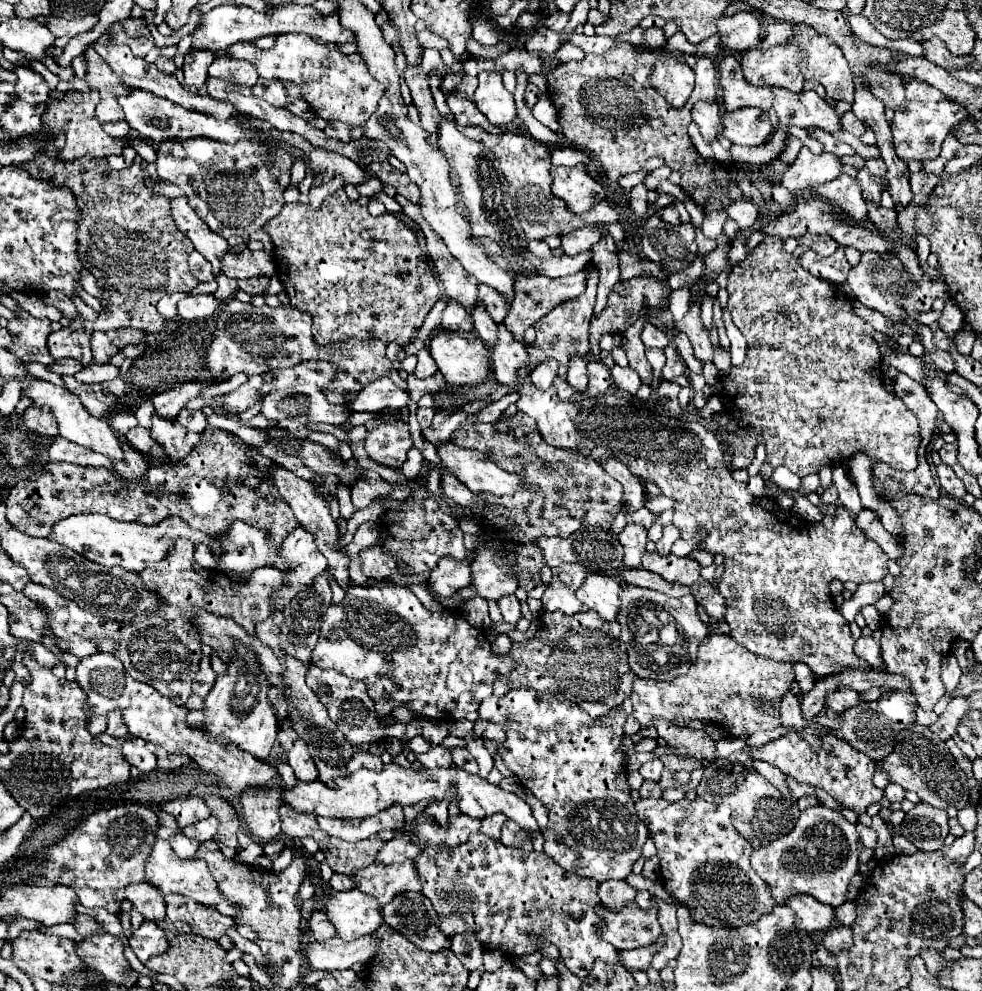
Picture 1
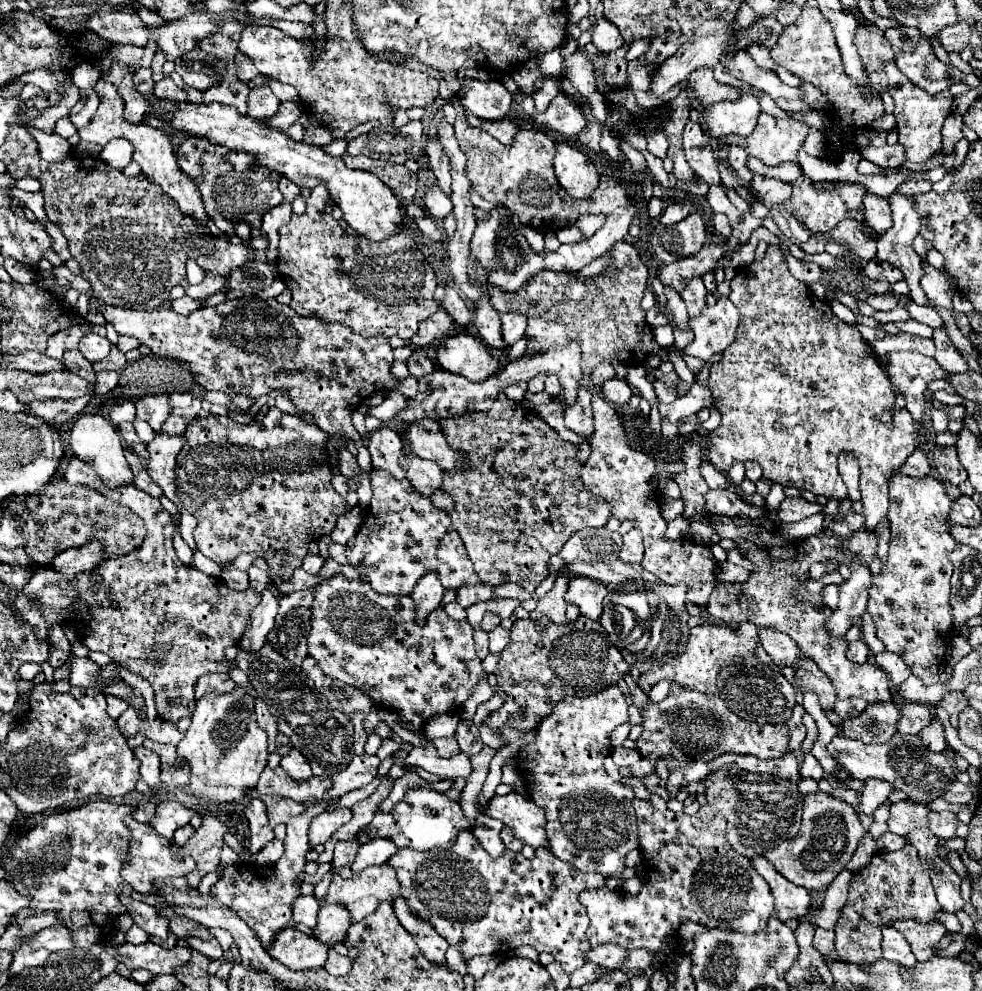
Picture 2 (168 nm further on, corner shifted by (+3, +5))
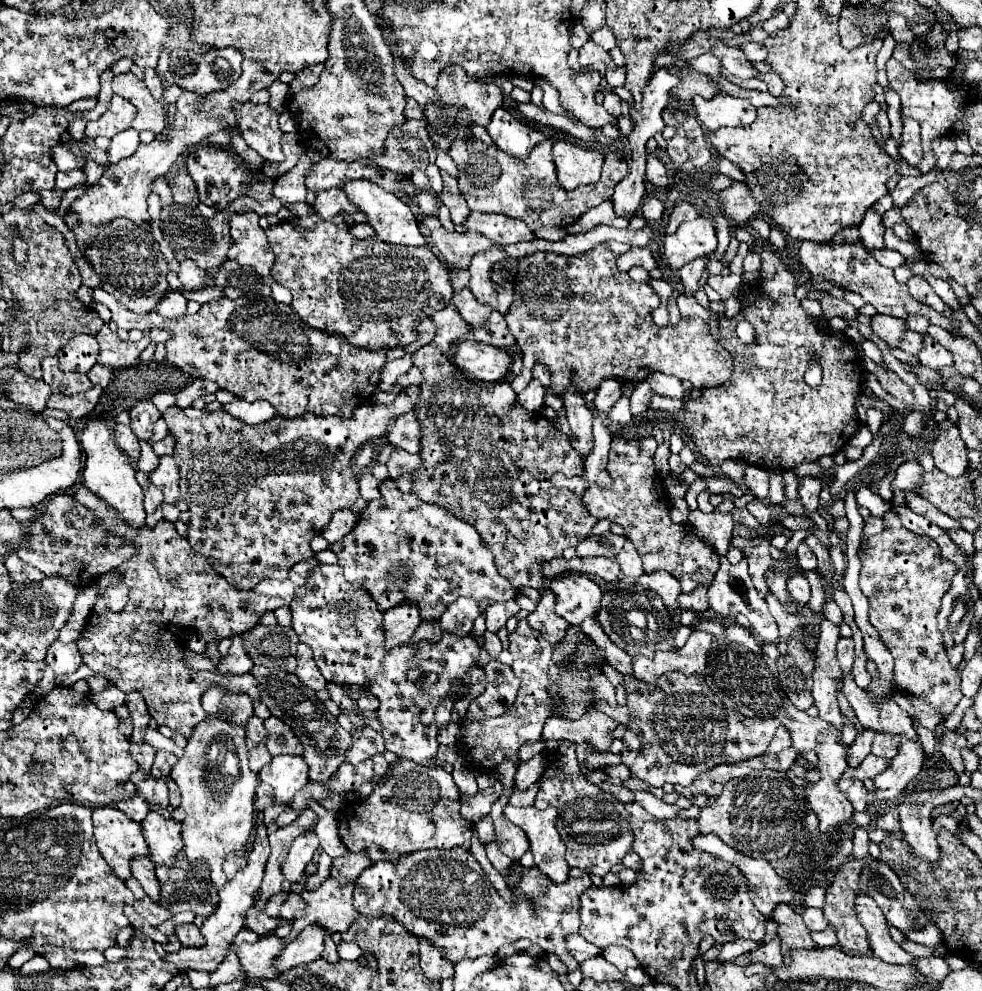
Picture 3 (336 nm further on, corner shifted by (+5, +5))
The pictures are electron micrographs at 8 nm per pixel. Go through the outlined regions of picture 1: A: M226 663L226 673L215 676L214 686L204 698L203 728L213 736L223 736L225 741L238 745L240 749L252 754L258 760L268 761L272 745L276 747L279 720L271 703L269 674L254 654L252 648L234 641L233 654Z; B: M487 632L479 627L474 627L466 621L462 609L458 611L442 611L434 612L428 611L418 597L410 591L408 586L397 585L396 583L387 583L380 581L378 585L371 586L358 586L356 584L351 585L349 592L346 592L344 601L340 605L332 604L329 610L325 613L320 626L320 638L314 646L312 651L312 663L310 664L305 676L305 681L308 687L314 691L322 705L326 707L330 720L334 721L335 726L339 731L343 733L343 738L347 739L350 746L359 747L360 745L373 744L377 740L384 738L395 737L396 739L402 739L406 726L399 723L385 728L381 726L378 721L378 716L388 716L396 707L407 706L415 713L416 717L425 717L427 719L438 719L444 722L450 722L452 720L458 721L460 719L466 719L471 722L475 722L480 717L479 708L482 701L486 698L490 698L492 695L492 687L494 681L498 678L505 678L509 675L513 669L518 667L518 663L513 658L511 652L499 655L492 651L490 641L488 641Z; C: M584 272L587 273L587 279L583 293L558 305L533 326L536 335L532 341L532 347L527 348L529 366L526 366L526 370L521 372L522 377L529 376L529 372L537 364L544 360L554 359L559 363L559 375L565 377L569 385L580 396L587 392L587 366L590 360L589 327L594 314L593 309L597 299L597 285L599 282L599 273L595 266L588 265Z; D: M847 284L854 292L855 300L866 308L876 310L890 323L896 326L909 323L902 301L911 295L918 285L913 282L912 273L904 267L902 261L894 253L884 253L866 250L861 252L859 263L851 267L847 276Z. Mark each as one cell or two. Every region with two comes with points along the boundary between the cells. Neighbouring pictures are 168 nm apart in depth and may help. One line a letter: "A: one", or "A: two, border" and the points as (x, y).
A: one
B: two, border (311, 663), (361, 680), (365, 684), (367, 694), (374, 701), (374, 709), (378, 715)
C: two, border (589, 356), (573, 354), (568, 361), (565, 376)
D: one

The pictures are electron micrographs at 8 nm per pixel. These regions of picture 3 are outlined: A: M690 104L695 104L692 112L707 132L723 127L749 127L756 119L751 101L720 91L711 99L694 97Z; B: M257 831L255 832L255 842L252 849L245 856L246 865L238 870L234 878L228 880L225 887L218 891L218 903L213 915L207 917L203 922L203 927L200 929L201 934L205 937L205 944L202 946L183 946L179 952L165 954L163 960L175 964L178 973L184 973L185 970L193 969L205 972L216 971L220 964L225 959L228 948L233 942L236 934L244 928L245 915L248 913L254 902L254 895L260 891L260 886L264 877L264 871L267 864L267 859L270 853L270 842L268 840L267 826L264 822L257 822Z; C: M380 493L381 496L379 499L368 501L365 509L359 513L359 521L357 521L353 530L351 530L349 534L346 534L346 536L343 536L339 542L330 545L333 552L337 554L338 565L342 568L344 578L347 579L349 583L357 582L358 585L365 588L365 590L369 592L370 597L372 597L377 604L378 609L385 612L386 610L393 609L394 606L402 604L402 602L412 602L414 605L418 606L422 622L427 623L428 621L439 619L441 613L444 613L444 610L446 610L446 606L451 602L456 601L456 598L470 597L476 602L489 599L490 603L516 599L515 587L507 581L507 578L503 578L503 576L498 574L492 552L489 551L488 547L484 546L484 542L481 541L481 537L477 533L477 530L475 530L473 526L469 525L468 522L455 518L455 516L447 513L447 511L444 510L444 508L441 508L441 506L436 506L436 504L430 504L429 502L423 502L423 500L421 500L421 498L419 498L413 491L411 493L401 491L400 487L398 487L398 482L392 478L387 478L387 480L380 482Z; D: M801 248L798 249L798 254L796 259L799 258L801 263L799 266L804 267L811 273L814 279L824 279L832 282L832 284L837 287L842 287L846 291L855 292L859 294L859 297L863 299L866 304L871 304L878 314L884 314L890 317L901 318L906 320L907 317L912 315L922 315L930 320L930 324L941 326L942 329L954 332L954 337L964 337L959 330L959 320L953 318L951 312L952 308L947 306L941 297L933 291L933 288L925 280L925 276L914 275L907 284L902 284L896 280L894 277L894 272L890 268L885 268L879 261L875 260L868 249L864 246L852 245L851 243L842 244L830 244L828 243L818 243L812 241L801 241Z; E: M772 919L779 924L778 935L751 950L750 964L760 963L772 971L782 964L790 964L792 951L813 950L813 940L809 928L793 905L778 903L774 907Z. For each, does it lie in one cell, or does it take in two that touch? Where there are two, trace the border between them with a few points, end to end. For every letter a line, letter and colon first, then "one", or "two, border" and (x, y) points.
A: one
B: one
C: one
D: two, border (907, 284), (907, 290), (916, 299), (928, 304), (948, 319), (953, 331)
E: two, border (779, 934), (780, 951), (784, 963)

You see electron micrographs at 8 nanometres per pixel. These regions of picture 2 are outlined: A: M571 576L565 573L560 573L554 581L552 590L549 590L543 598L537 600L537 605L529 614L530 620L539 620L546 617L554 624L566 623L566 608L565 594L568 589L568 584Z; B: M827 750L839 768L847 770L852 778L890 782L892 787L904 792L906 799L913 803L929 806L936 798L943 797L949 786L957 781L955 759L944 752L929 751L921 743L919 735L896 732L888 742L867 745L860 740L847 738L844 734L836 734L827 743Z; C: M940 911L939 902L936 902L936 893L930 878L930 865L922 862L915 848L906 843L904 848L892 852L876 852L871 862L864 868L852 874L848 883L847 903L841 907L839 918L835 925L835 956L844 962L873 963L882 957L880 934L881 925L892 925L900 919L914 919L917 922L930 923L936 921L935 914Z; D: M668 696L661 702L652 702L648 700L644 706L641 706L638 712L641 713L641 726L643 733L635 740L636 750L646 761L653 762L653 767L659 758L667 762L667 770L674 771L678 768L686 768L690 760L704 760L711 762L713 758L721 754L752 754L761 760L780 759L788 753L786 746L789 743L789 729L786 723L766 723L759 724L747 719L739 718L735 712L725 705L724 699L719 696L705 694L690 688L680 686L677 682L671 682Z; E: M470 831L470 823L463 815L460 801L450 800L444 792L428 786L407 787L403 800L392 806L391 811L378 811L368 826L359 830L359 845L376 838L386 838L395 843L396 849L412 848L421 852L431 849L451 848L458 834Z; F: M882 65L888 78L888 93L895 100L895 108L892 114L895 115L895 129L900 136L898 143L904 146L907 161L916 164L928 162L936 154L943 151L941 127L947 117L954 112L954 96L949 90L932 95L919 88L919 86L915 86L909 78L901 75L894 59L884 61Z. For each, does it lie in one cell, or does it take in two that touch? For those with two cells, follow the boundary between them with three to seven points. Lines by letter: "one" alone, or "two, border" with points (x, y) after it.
A: one
B: one
C: one
D: one
E: one
F: one

